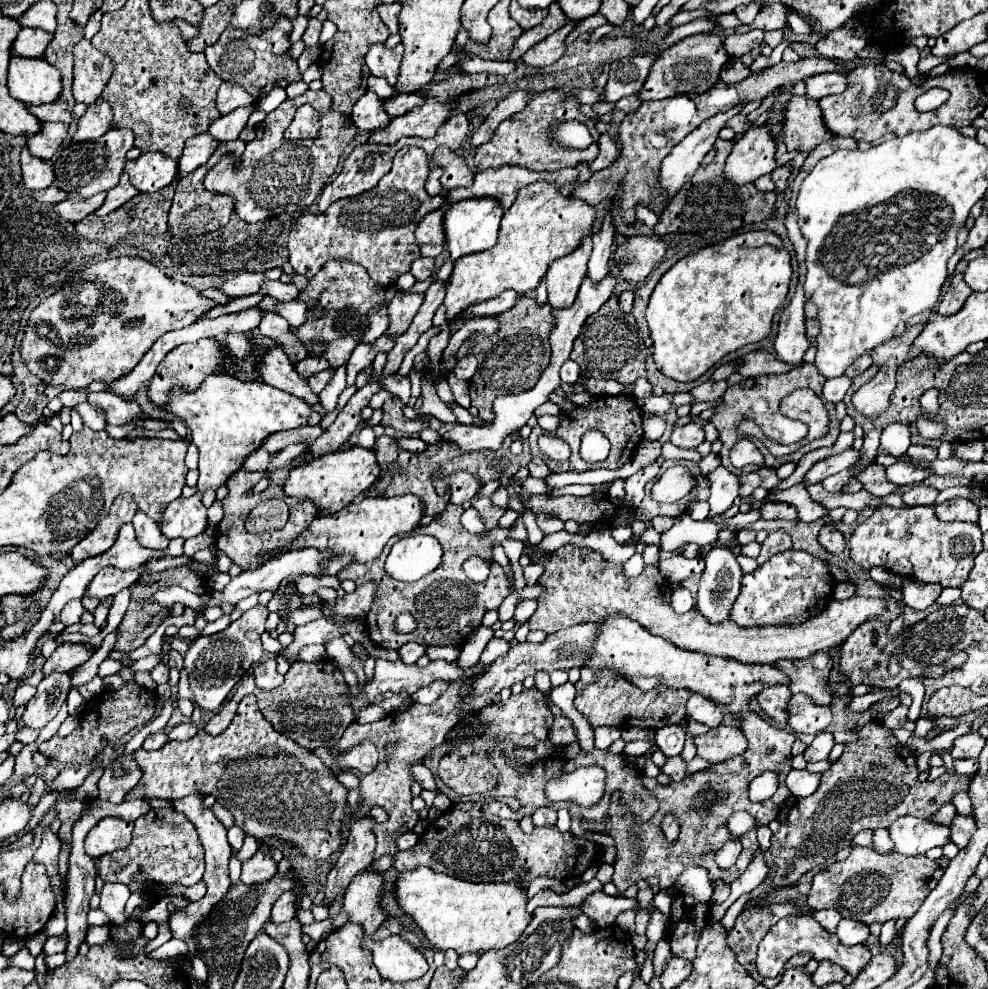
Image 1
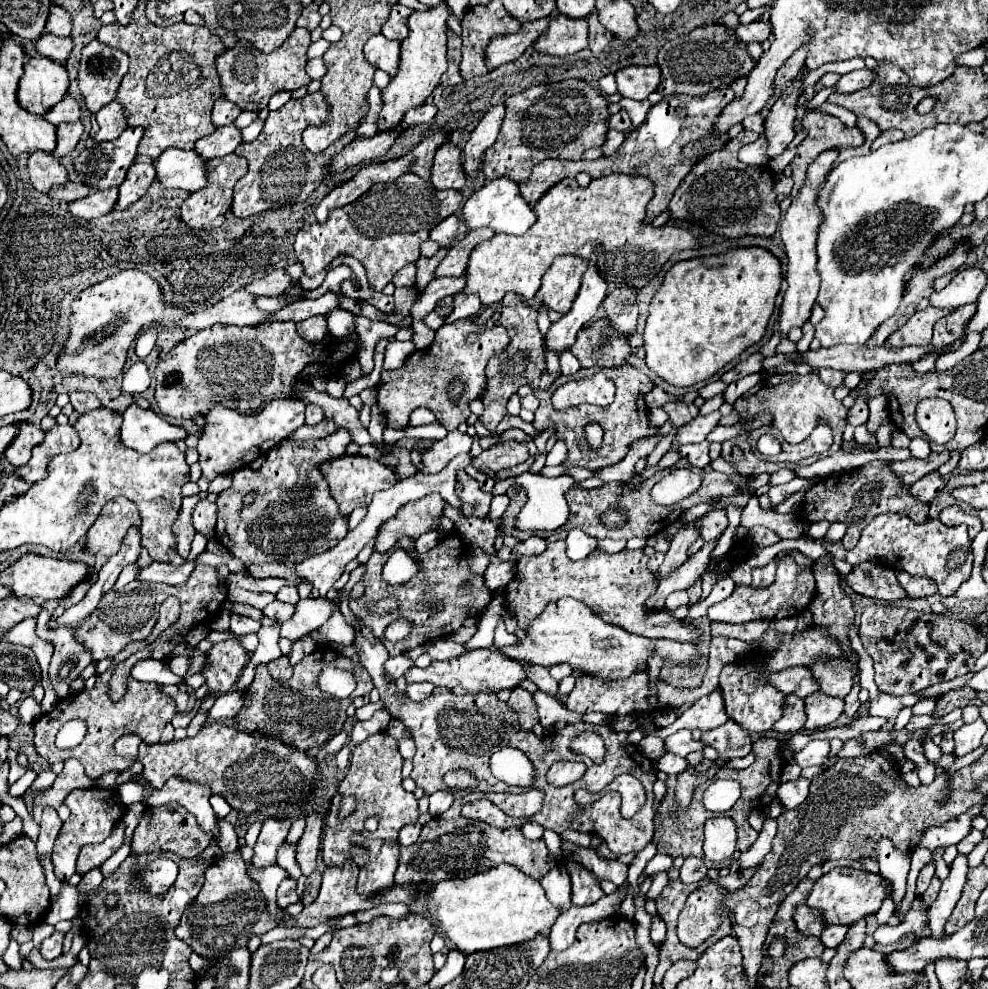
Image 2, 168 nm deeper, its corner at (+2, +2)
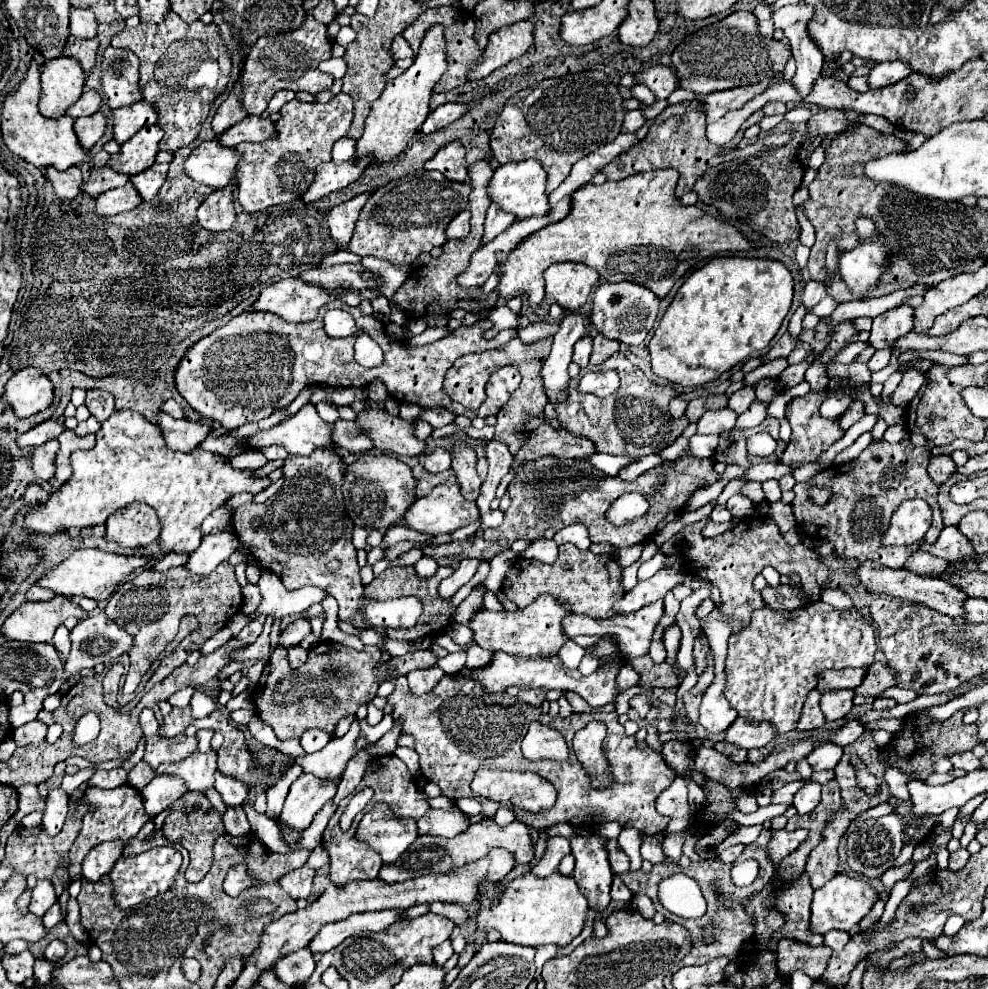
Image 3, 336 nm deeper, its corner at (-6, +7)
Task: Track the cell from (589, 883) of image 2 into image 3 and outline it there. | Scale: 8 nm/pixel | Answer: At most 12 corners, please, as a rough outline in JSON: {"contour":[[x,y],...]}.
{"contour":[[571,840],[573,878],[595,910],[593,936],[607,928],[601,914],[613,880],[605,840]]}

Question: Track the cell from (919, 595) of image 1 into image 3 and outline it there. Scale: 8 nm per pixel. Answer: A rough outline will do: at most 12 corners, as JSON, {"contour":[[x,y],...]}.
{"contour":[[913,552],[905,570],[919,576],[941,576],[945,560]]}

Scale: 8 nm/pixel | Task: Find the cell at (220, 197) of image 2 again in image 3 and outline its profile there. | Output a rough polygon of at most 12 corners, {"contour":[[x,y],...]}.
{"contour":[[233,182],[211,192],[197,208],[199,224],[211,232],[235,222]]}

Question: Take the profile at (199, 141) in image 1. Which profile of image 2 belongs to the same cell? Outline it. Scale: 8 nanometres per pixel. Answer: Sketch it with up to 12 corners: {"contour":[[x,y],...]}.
{"contour":[[235,125],[199,139],[195,151],[205,159],[233,153],[241,141]]}

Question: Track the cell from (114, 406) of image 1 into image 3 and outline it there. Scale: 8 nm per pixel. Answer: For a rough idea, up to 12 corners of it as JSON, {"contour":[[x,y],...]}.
{"contour":[[157,414],[171,450],[189,452],[207,438],[209,424]]}

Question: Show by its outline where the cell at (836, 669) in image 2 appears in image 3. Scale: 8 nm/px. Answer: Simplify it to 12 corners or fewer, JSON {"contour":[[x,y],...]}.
{"contour":[[885,662],[865,670],[855,694],[879,696],[893,686],[893,672]]}

